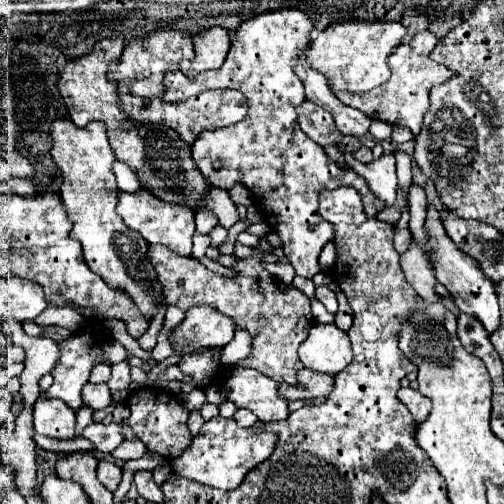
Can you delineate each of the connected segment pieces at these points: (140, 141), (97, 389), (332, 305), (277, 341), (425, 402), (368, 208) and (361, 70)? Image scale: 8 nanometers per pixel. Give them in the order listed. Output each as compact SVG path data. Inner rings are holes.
M103 39L89 55L77 61L69 61L67 67L59 73L59 91L67 103L71 121L77 127L85 127L91 121L105 123L115 157L129 165L139 177L141 187L149 189L159 201L179 203L183 207L191 207L195 213L207 209L205 197L211 191L211 183L199 173L199 167L191 157L191 145L165 125L133 123L119 107L119 95L115 91L117 83L107 75L111 63L119 61L123 47L123 39Z
M87 383L81 392L84 405L91 407L95 411L109 406L110 404L107 404L107 386L107 384L95 385Z
M317 287L317 289L315 289L315 295L317 295L317 299L325 305L325 309L327 309L331 315L337 315L339 303L337 303L337 295L335 295L331 289L327 289L327 287Z
M263 237L261 245L247 261L237 261L235 269L239 271L239 277L233 279L219 277L199 261L175 255L165 245L149 245L147 257L157 271L157 277L163 285L163 295L169 305L175 305L183 311L195 305L217 307L221 313L231 317L237 327L247 329L253 335L253 355L245 361L239 361L239 365L253 367L275 381L295 383L295 373L303 367L297 349L307 339L307 333L315 321L311 315L309 297L293 285L281 285L269 271L265 271L263 253L267 251L271 251L271 245Z
M405 387L405 389L399 389L397 397L401 399L401 403L409 409L409 413L413 415L413 419L417 423L423 423L429 415L429 409L431 409L431 401L427 397L423 397L419 391L411 389L411 387Z
M365 185L365 195L362 199L364 212L369 217L376 217L379 211L385 207L385 205L383 205L383 201L379 201L379 199L369 191L369 187L367 187L367 185Z
M341 21L329 25L315 37L315 41L305 53L305 61L309 63L309 67L327 77L327 83L333 93L337 91L363 93L389 79L391 71L387 67L387 57L395 47L401 45L405 33L407 29L401 23Z

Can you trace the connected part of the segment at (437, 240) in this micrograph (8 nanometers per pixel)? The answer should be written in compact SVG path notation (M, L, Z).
M429 205L427 209L427 223L425 223L429 235L431 235L431 249L433 249L433 257L431 257L431 265L435 271L435 277L439 283L443 283L453 295L455 295L455 303L461 309L461 313L473 315L475 319L479 319L483 323L483 327L487 329L487 333L495 333L501 325L501 315L499 315L499 301L495 297L495 287L493 283L481 273L481 269L477 267L477 263L467 257L465 253L461 253L455 243L447 237L443 223L439 219L439 213Z

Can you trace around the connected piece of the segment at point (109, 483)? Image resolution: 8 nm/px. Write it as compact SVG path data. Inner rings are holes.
M99 461L99 467L97 467L97 477L101 481L101 485L109 491L115 491L117 485L121 483L121 467L113 461Z

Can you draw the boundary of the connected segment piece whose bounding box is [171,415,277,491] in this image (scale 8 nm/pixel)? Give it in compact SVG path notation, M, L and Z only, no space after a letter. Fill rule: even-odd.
M221 415L209 419L201 431L199 437L193 439L193 443L183 449L183 453L171 461L171 467L177 475L199 481L203 485L231 491L241 485L245 475L255 469L259 463L263 463L275 449L277 435L269 431L257 431L255 427L243 429L237 425L233 417L225 419Z

